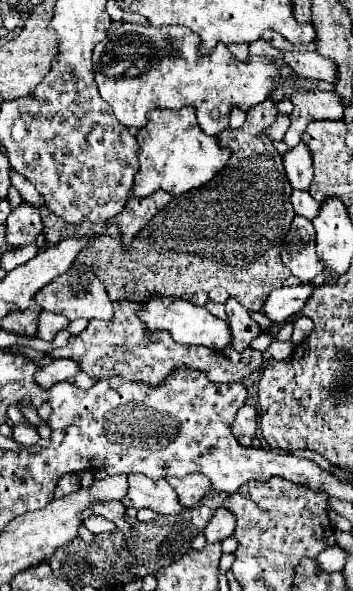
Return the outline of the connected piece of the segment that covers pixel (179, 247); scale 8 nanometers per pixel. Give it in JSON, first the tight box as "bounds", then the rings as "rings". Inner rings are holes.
{"bounds":[40,100,294,312],"rings":[[[266,100],[248,110],[242,128],[226,128],[218,136],[222,146],[234,150],[226,170],[206,186],[172,198],[172,202],[142,228],[130,250],[122,250],[120,230],[112,222],[70,224],[46,210],[46,206],[40,206],[46,242],[58,244],[70,236],[84,238],[96,234],[98,238],[90,240],[90,246],[76,256],[74,268],[96,268],[112,302],[118,298],[146,302],[154,294],[188,300],[198,290],[208,292],[220,286],[238,298],[244,308],[262,312],[268,294],[280,288],[282,280],[290,276],[290,270],[282,266],[280,248],[294,218],[290,202],[292,188],[284,176],[282,156],[274,150],[272,142],[260,134],[274,122],[276,114],[274,102]]]}

